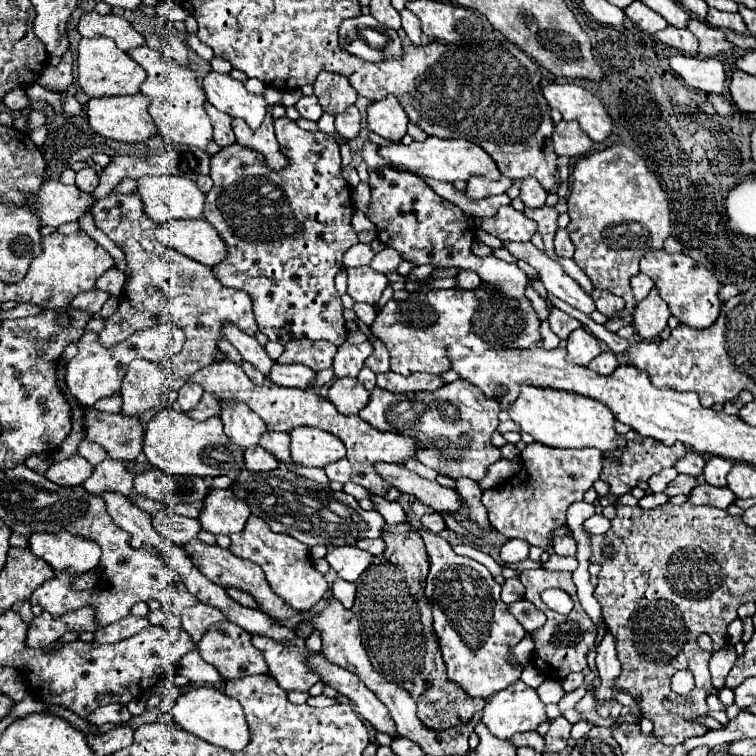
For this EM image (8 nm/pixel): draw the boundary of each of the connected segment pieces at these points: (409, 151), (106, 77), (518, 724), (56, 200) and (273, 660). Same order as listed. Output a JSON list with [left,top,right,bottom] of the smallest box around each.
[[380,137,500,181],[78,39,146,97],[482,681,546,739],[28,181,94,227],[252,635,320,691]]

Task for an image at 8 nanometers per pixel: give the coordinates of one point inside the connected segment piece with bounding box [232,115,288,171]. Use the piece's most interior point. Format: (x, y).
(263, 140)

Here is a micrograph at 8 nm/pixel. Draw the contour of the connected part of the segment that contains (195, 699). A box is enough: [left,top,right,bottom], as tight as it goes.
[172,687,250,751]

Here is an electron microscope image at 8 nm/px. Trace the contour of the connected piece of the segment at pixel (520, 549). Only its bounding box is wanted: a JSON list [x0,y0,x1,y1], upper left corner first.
[500,539,530,565]

